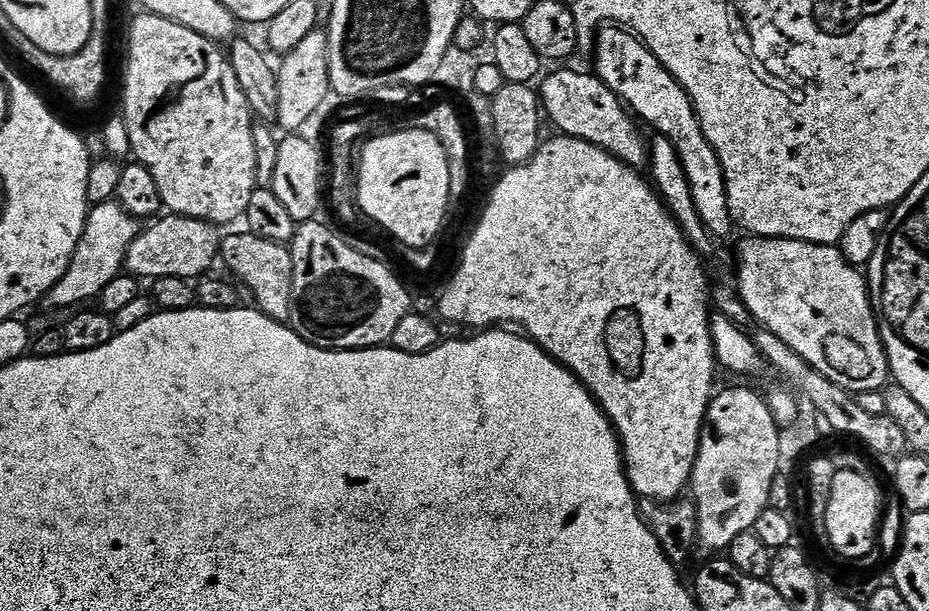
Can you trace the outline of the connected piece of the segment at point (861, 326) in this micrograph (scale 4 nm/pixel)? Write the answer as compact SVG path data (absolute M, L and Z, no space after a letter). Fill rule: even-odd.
M749 235L740 244L738 267L735 272L740 300L748 307L757 325L769 328L790 350L797 352L810 366L821 370L840 356L838 383L846 391L859 394L879 392L889 383L888 355L880 337L880 326L872 311L872 297L868 294L865 273L831 244L811 244L805 240L778 240L766 236Z

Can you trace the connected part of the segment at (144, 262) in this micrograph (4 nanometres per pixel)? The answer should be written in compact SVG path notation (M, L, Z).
M176 213L159 217L149 229L148 227L136 236L127 250L125 269L140 278L150 278L155 282L162 277L178 277L191 281L199 279L207 272L220 253L221 233L207 220L192 219Z

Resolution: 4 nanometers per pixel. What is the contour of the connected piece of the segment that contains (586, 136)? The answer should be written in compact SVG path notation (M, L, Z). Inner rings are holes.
M572 66L557 67L560 68L557 72L550 73L548 77L545 75L539 81L538 95L547 123L549 120L557 128L557 133L573 136L575 140L590 142L606 150L614 158L621 160L627 168L643 169L649 163L650 144L646 136L644 140L640 133L641 125L634 119L633 113L599 76L591 71L575 72L568 67Z

